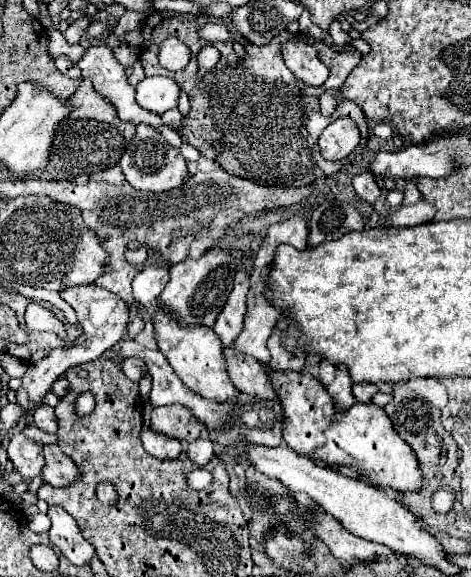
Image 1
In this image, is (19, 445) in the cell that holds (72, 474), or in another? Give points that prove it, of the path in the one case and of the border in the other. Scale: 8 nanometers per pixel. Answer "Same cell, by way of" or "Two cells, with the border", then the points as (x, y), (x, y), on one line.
Two cells, with the border (41, 476), (41, 471), (43, 465), (45, 464), (45, 458), (43, 457), (42, 452), (44, 444)

